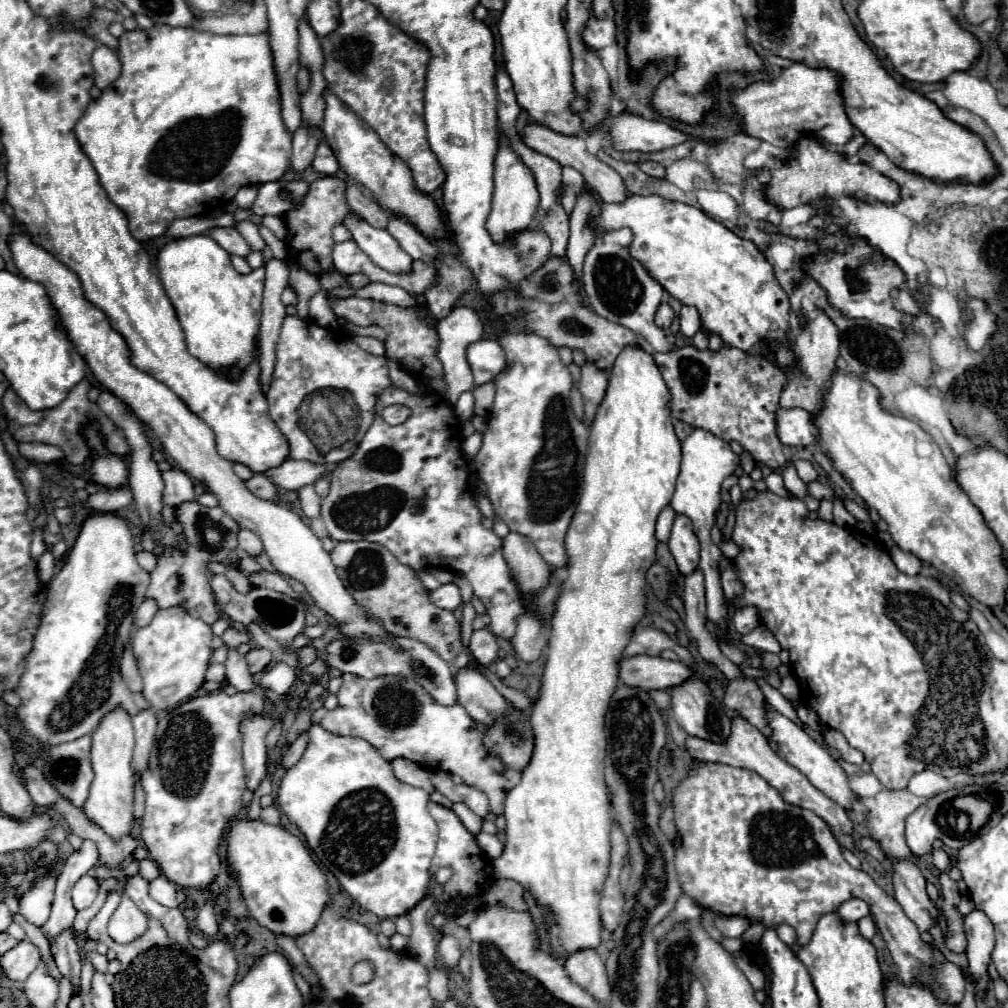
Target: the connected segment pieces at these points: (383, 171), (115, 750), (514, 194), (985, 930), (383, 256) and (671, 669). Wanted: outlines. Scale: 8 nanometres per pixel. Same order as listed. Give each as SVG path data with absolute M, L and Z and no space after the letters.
M330 90L324 92L326 98L326 114L322 122L322 130L326 136L328 146L332 146L340 168L346 172L348 178L352 178L360 188L370 192L384 210L392 210L392 214L404 214L416 230L420 230L424 236L442 240L446 238L446 228L442 222L442 214L438 204L424 192L420 192L414 184L410 168L400 160L396 154L392 154L378 138L378 134L360 118L356 116L340 98L336 98Z
M124 708L110 710L100 720L100 726L92 732L94 780L90 786L90 796L84 804L84 812L94 824L98 824L114 840L130 834L132 826L136 824L132 816L132 808L134 808L132 752L134 752L134 730L132 730L130 714Z
M500 142L500 150L496 156L496 170L494 170L494 198L492 198L492 210L486 220L486 230L490 232L492 240L496 244L504 242L504 238L524 232L532 226L534 214L538 210L540 194L536 190L536 182L528 166L520 160L520 156L508 148L504 142Z
M974 910L964 920L964 930L968 936L968 970L974 980L974 988L978 994L984 994L990 984L988 964L990 954L994 950L994 926L988 916L980 910Z
M350 214L344 220L344 226L352 232L354 242L370 256L370 260L376 266L392 274L402 274L412 270L414 260L408 254L404 254L404 250L400 250L400 244L386 230L372 228L368 222L360 220L356 214Z
M632 656L620 660L620 682L644 690L670 690L688 680L692 668L652 656Z

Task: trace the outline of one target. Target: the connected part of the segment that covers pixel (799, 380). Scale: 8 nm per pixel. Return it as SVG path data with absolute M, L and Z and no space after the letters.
M818 310L816 318L808 320L794 338L794 350L800 356L800 370L788 380L786 388L780 394L782 408L804 408L810 414L820 412L822 396L826 394L826 390L830 386L830 376L836 368L838 346L840 346L840 340L838 340L836 324L822 310Z

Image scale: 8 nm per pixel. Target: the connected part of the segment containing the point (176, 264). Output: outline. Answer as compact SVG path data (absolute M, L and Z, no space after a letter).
M208 234L186 236L186 238L176 238L176 240L168 242L158 252L158 260L156 260L158 276L160 276L160 282L168 294L174 310L176 310L178 322L184 330L188 352L192 356L196 356L198 360L202 360L212 370L226 370L226 372L230 370L232 378L240 376L242 370L252 360L252 348L254 348L258 328L260 328L264 268L252 270L246 276L238 274L230 262L230 254L224 248L220 248Z

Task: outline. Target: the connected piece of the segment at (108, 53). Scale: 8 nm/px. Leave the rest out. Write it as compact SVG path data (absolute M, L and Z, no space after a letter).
M102 44L92 54L92 66L94 66L94 74L96 74L94 82L100 90L106 90L120 76L120 70L122 70L118 56Z

